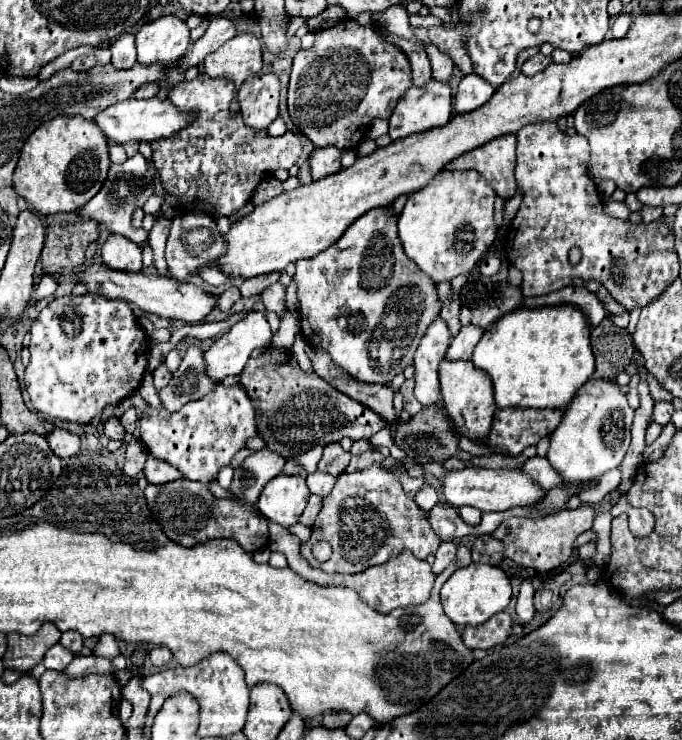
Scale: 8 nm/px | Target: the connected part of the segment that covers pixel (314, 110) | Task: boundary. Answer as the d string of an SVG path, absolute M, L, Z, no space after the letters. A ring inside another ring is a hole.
M342 20L332 28L318 30L316 42L310 50L300 50L294 56L290 86L288 86L288 110L300 132L314 142L314 146L336 146L340 150L350 150L360 144L364 138L362 130L370 126L374 118L388 118L398 104L398 100L412 86L412 68L404 52L386 42L382 30L374 24L360 26L354 20Z

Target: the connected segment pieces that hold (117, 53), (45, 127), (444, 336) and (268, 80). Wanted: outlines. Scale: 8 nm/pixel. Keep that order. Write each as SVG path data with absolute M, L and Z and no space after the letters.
M124 34L116 38L110 46L112 50L112 64L122 70L122 68L132 68L136 64L136 46L134 46L134 36Z
M56 116L38 126L26 140L14 172L14 188L38 214L74 212L96 196L108 168L108 142L98 126L80 116Z
M436 316L436 320L428 326L424 338L420 340L414 358L414 368L416 368L414 396L422 406L442 404L440 384L438 384L438 364L444 358L448 344L450 344L448 326L442 316Z
M256 74L242 82L238 90L244 122L252 128L268 128L278 116L280 80L276 74Z

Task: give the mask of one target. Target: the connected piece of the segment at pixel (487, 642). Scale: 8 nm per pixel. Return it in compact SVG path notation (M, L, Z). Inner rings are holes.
M500 612L500 614L492 616L492 620L480 624L480 626L464 628L462 640L468 648L488 650L496 644L504 644L506 638L510 636L510 628L512 628L512 618L506 612Z

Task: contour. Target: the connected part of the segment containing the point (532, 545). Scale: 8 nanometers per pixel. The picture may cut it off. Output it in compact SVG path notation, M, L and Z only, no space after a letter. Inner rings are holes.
M582 504L576 510L560 510L556 514L542 518L508 518L496 528L496 532L492 532L492 536L504 542L504 554L512 558L516 564L534 568L538 572L550 572L564 566L572 558L572 544L576 536L590 530L594 518L594 508Z

